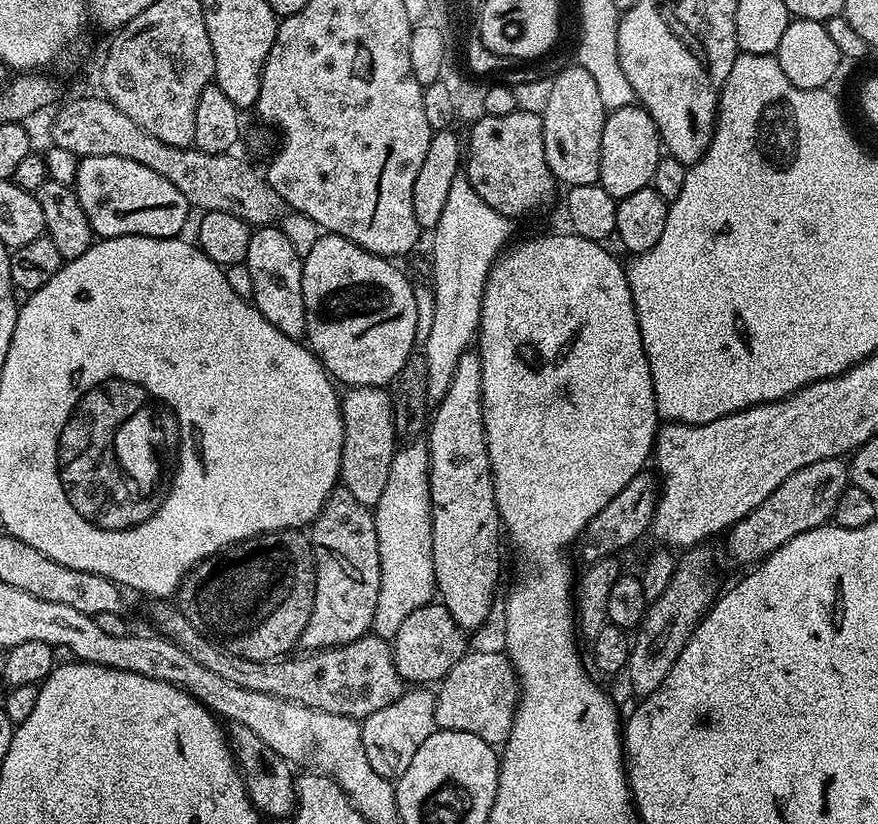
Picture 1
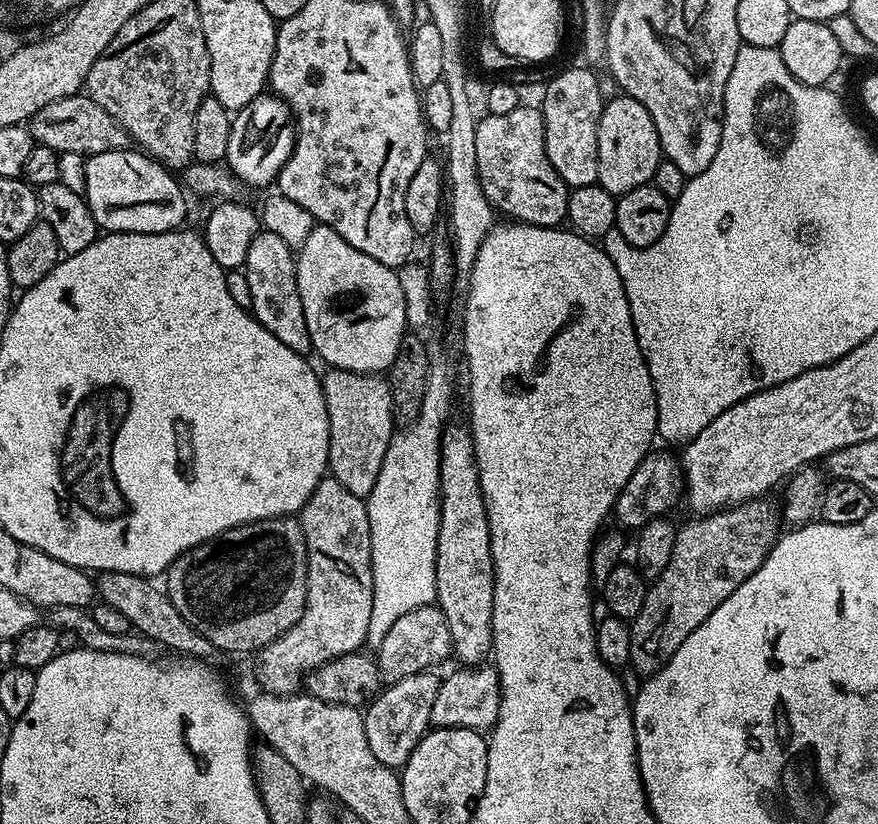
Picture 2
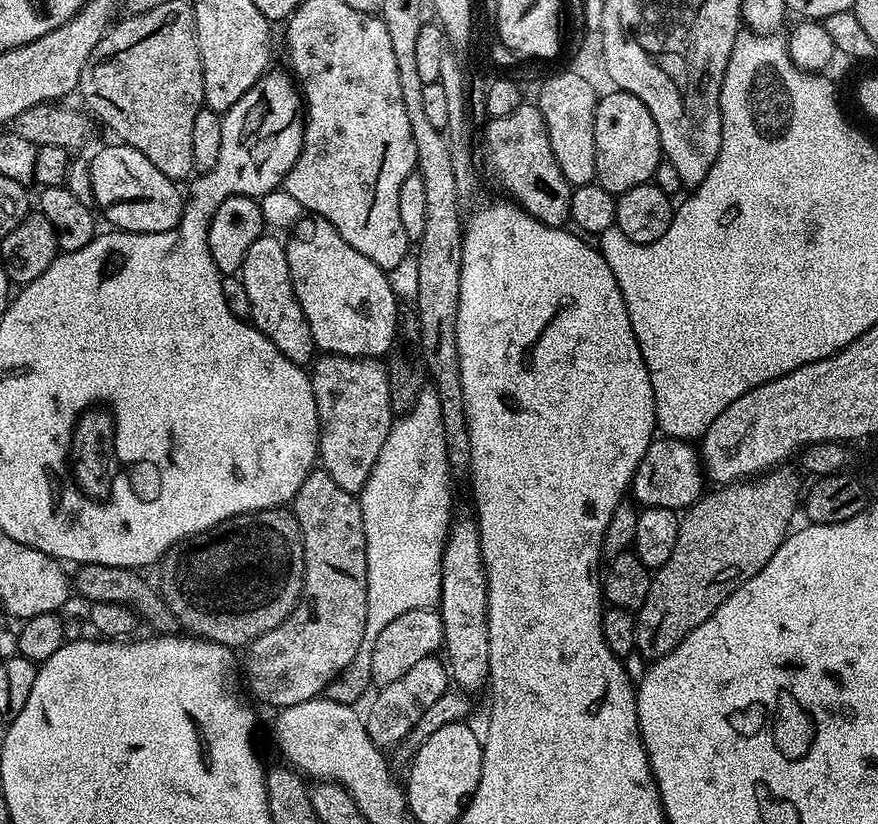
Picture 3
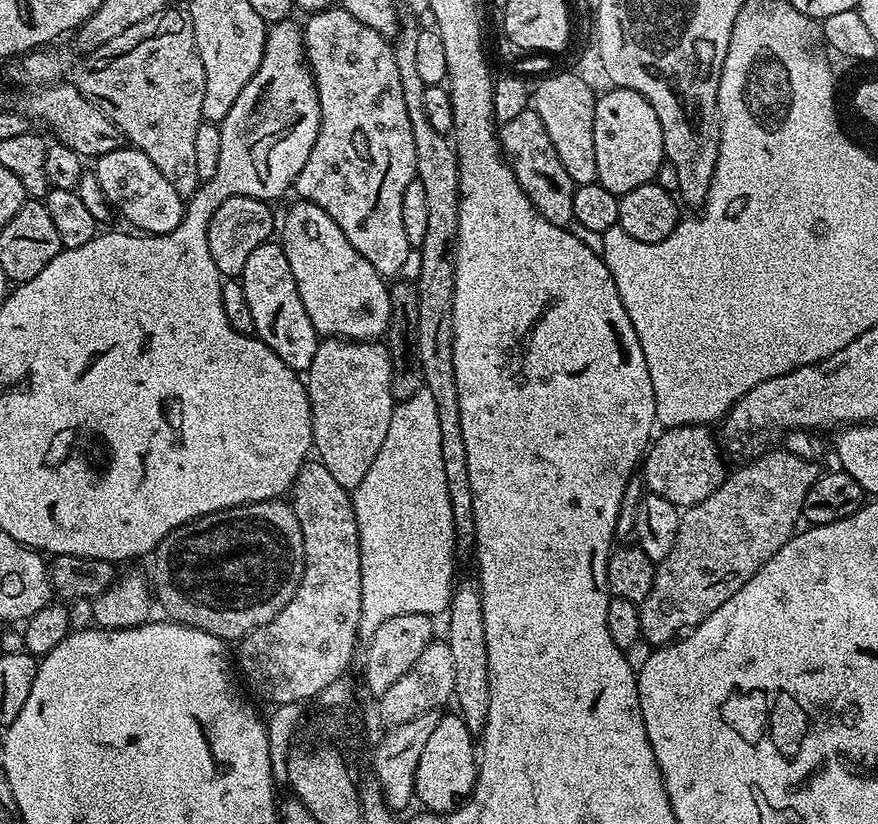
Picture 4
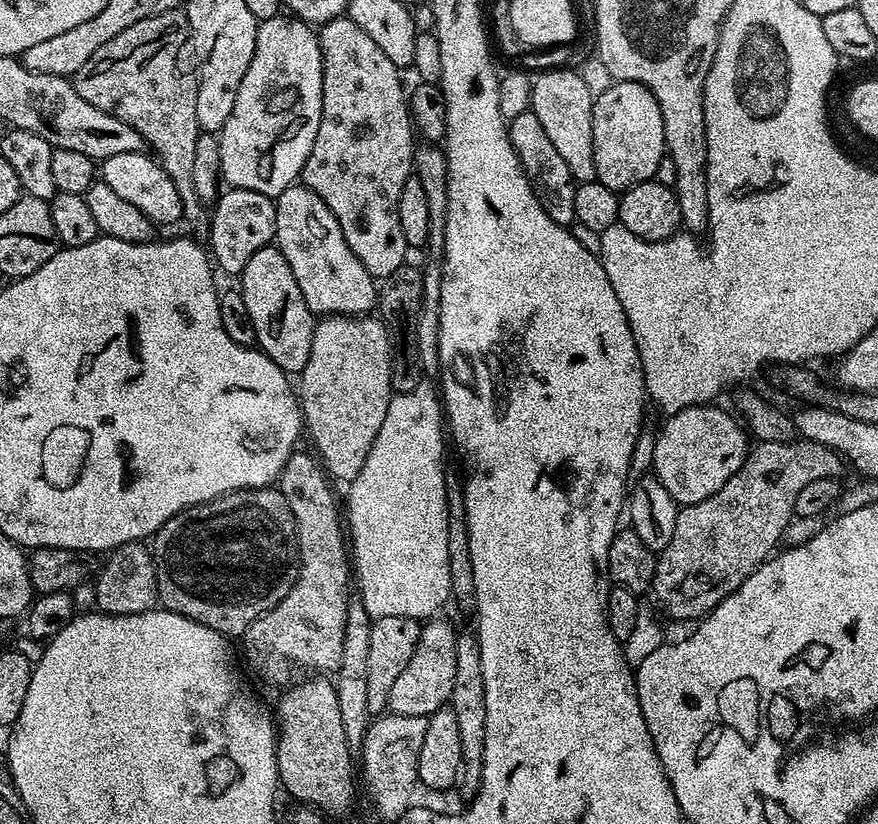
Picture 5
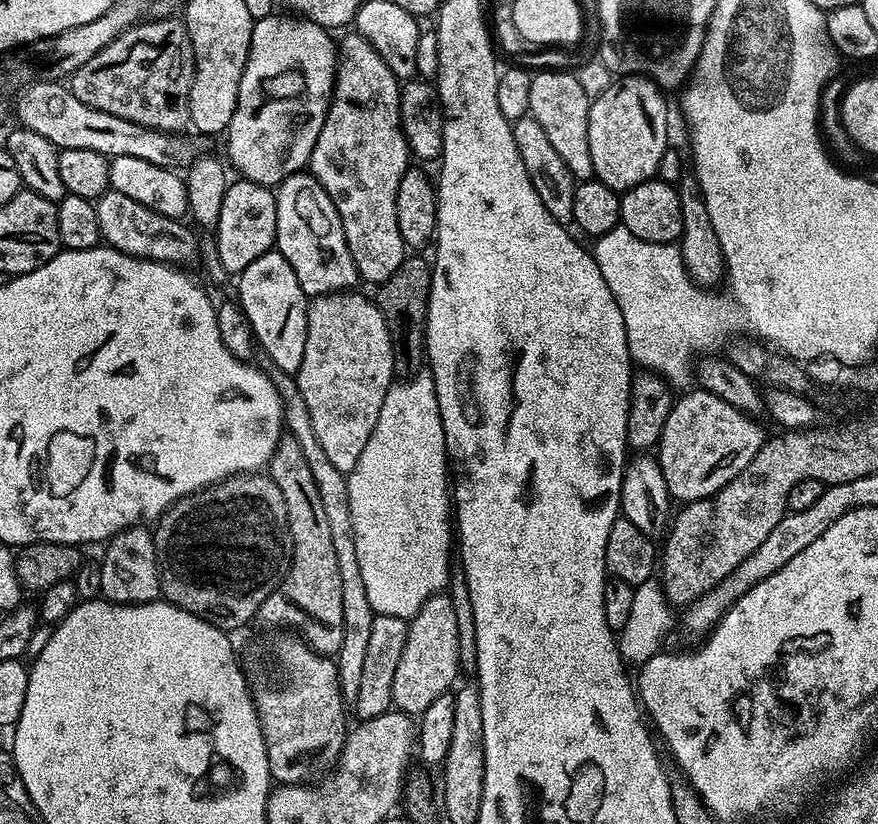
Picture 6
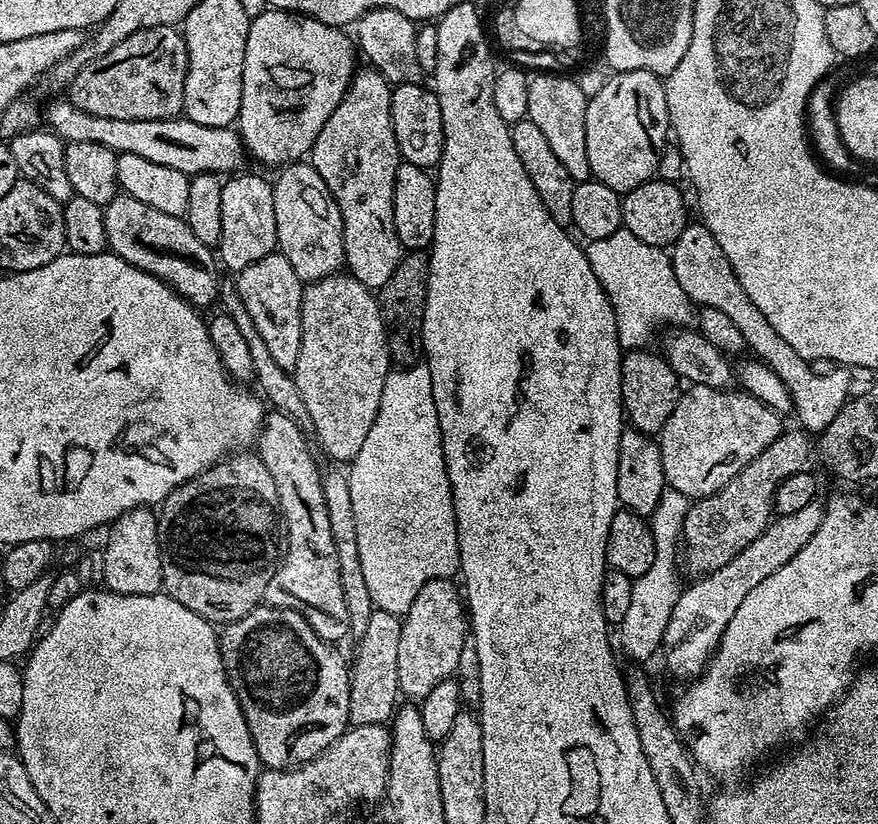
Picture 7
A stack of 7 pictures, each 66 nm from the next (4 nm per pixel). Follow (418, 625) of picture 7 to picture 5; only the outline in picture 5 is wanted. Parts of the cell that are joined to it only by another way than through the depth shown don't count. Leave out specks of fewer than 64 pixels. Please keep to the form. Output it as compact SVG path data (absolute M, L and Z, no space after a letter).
M432 618L420 629L418 646L406 662L406 670L398 674L388 695L387 711L403 716L429 717L439 708L445 707L452 699L454 690L454 646L458 635L457 629L452 629L441 618Z

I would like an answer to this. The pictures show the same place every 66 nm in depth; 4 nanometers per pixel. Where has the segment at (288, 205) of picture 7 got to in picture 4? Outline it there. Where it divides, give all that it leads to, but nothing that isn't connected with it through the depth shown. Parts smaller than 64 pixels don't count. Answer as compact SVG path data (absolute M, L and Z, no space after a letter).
M297 199L295 203L296 205L284 216L282 243L286 262L290 262L290 274L294 274L294 282L298 286L298 298L302 298L302 306L306 306L306 314L310 314L310 322L314 326L314 330L321 337L341 340L376 340L383 337L388 331L390 322L390 294L385 277L380 276L378 270L374 270L374 266L370 266L370 262L366 262L366 258L362 258L362 254L358 254L358 250L354 250L354 246L350 246L350 242L346 242L346 234L342 234L342 230L338 230L338 222L334 222L334 218L330 218L330 214L326 214L326 210L314 206L309 200Z

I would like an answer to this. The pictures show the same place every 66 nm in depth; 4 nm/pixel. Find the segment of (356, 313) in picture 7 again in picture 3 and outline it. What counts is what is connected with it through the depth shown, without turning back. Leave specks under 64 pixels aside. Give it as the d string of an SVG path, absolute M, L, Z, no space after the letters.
M331 354L319 358L321 360L317 359L310 368L320 419L318 460L337 486L358 494L366 486L366 478L370 478L370 470L374 470L374 462L378 462L378 450L382 450L382 442L386 442L386 434L392 429L394 413L390 406L388 369L376 358Z

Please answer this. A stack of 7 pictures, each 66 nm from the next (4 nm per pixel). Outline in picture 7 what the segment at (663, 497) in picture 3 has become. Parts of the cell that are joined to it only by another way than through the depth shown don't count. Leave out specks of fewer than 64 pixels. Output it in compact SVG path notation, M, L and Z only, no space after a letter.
M693 384L687 390L681 391L678 406L674 406L674 414L666 418L666 426L662 426L658 434L664 479L671 491L680 492L689 498L714 494L781 435L781 413L754 398L747 390L736 391L701 384Z

